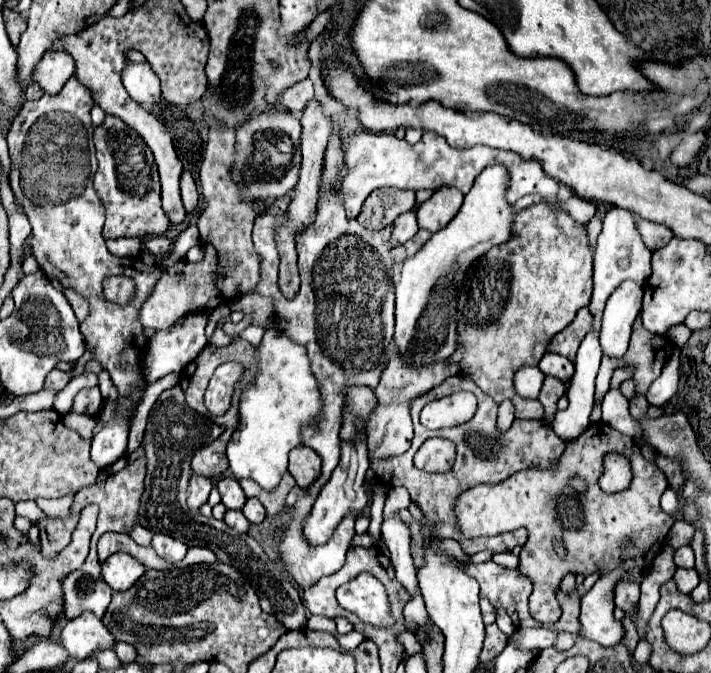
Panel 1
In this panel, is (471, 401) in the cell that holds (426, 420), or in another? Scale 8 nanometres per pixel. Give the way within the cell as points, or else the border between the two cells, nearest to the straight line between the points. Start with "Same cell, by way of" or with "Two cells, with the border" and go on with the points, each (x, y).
Same cell, by way of (433, 415)

